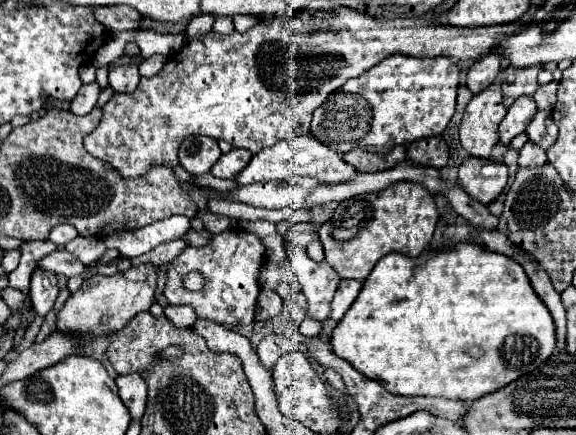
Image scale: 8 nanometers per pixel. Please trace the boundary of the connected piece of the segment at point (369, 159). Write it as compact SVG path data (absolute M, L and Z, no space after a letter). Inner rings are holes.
M395 146L387 154L371 154L371 152L363 152L363 150L349 150L341 158L347 164L351 164L357 172L379 172L379 170L395 168L397 164L405 162L405 148Z

